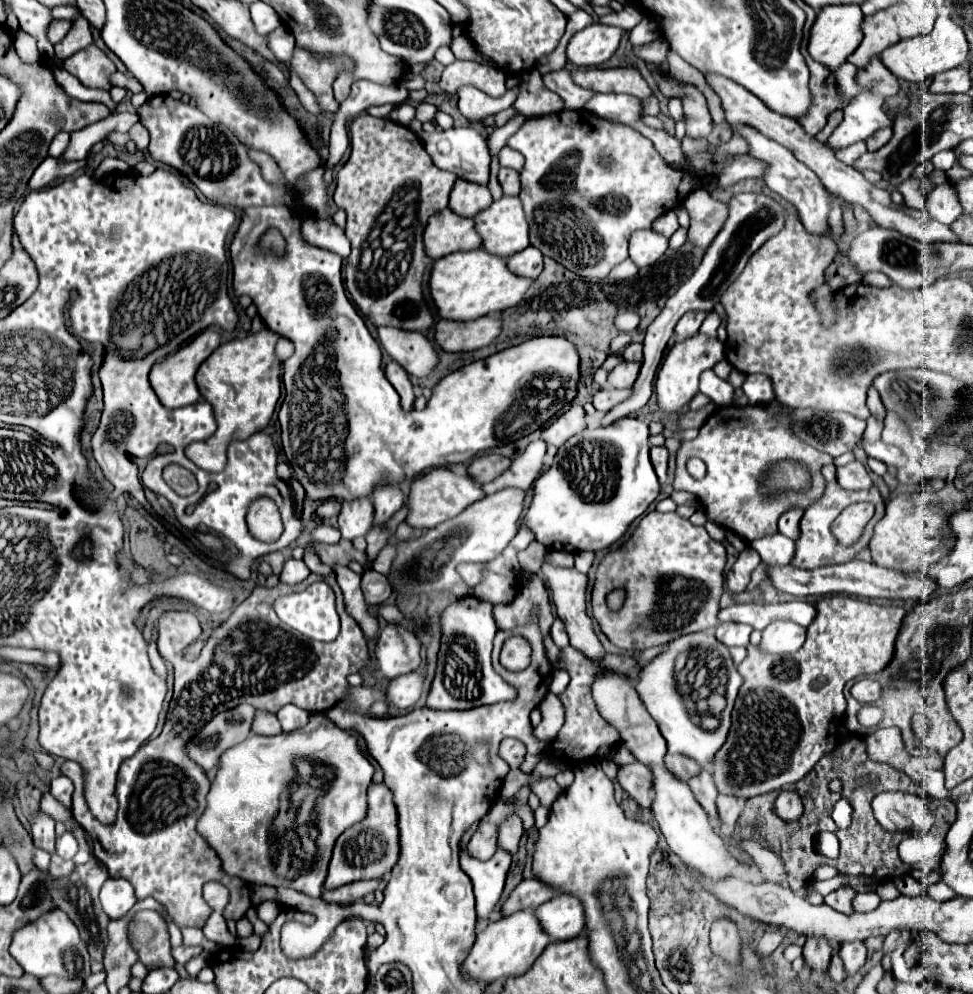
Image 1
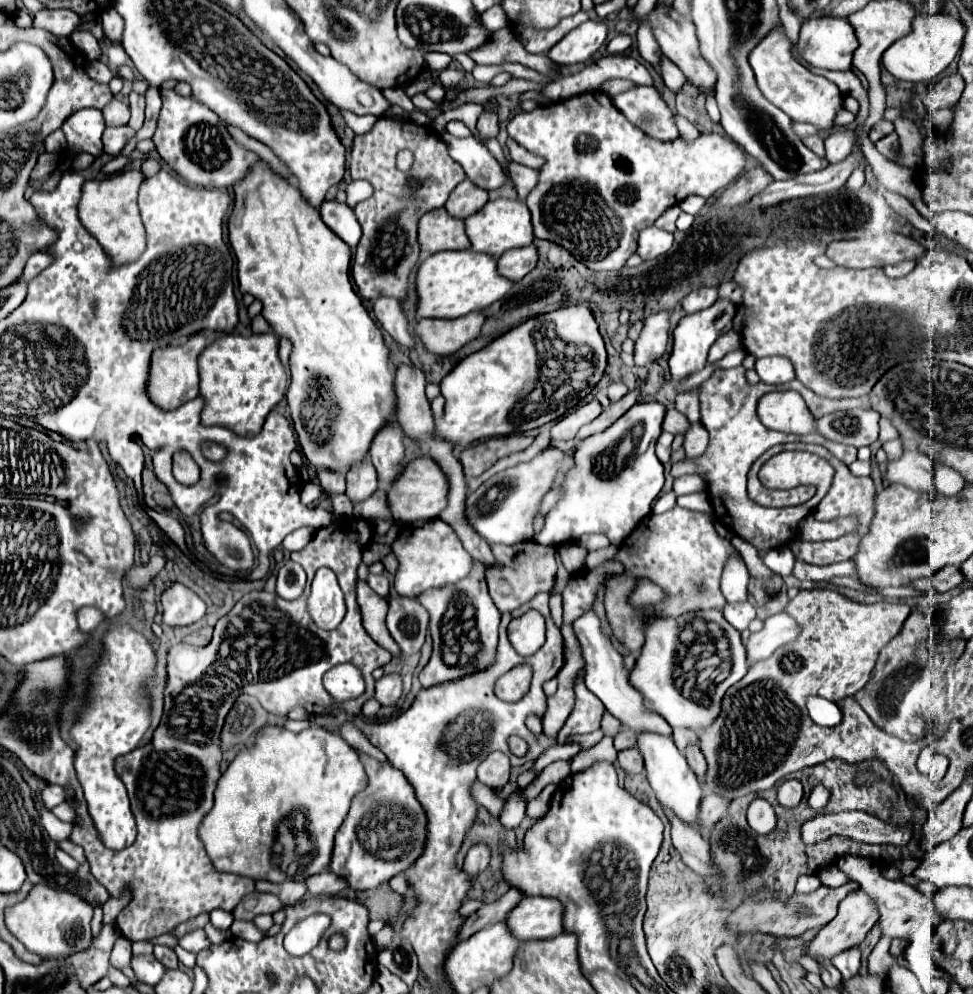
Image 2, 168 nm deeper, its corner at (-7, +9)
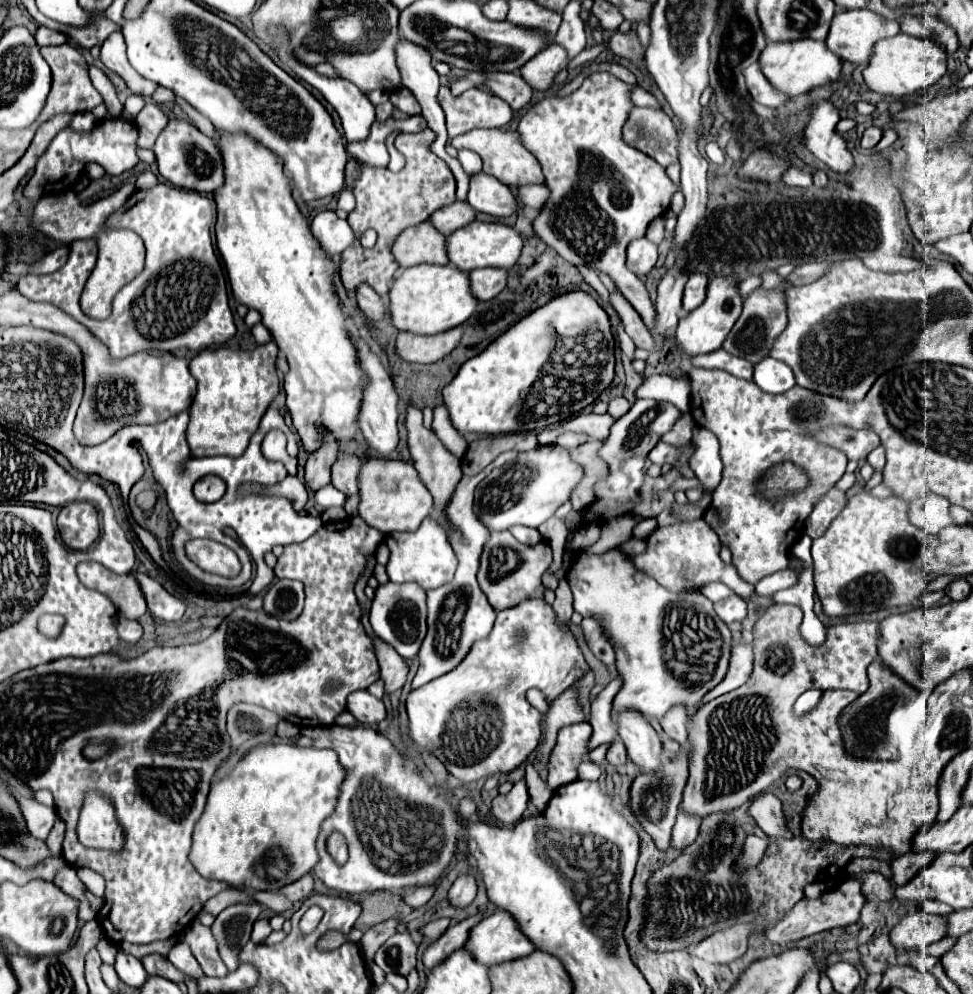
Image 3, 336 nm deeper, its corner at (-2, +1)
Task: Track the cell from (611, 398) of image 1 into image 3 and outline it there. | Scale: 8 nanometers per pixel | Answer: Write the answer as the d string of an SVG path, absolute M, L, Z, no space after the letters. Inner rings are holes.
M615 397L615 399L609 401L609 415L615 417L615 419L623 417L629 409L631 409L631 403L625 397Z

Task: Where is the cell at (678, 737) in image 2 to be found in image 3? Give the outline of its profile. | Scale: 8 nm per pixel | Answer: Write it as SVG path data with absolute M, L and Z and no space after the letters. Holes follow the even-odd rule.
M683 705L671 707L661 719L659 719L663 731L667 737L675 739L677 743L687 743L687 713Z

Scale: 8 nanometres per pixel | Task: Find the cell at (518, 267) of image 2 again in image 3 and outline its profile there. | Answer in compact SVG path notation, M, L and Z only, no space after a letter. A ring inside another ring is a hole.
M475 269L469 273L471 295L479 301L489 301L507 285L507 271L503 269Z

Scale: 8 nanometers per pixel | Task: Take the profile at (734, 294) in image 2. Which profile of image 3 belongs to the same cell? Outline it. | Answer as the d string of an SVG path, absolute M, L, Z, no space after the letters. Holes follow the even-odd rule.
M751 275L747 277L745 281L741 281L739 285L739 291L741 291L741 297L747 297L753 289L757 289L761 285L761 275Z

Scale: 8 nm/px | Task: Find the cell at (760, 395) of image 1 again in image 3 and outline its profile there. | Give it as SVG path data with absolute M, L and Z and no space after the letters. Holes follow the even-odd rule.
M767 357L761 363L755 365L753 381L765 391L765 393L785 393L795 385L793 371L787 363Z

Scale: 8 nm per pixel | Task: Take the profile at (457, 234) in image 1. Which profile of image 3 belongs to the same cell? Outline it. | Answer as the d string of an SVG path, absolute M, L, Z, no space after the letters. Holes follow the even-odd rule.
M431 221L401 231L393 243L391 253L401 269L421 263L431 265L449 263L445 253L445 237L439 235L439 231L435 231Z

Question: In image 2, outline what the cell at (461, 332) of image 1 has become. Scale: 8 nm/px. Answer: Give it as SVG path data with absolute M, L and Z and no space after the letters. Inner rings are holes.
M468 313L458 319L420 319L416 333L430 353L450 355L476 339L484 321L484 313Z

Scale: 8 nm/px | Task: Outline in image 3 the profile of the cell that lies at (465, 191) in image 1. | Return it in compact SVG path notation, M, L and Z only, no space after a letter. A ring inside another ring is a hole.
M455 201L449 207L443 207L439 211L433 213L433 227L443 233L443 235L451 235L453 231L469 225L475 219L475 211L471 209L469 203L465 201Z

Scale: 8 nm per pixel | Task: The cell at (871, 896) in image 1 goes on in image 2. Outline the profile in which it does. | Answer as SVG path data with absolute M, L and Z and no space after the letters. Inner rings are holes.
M856 889L852 893L848 893L848 897L840 903L838 907L838 915L828 923L824 925L818 935L814 937L814 941L810 943L806 955L808 957L818 957L818 959L832 959L832 955L844 951L844 949L850 949L850 947L856 947L862 943L862 939L866 937L866 933L874 927L874 923L880 919L880 913L876 909L876 899L872 899L872 895L864 893L862 889Z

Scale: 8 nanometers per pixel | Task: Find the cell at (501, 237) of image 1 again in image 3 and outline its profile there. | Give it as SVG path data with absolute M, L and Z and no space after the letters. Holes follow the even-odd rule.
M473 221L467 227L457 229L445 241L449 263L467 273L473 269L479 269L479 267L511 269L519 259L521 247L523 247L523 239L513 227L501 225L501 223L479 223L479 221Z

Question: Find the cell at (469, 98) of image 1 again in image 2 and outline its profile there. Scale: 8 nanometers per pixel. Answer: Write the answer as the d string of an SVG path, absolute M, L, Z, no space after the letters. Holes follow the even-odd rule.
M486 107L480 117L478 117L478 131L482 135L482 139L486 137L496 137L498 135L498 115L494 107Z

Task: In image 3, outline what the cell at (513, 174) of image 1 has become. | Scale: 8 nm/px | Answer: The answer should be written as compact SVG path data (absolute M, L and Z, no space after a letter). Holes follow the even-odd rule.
M523 185L517 191L519 201L535 211L541 211L549 199L549 189L545 185Z

